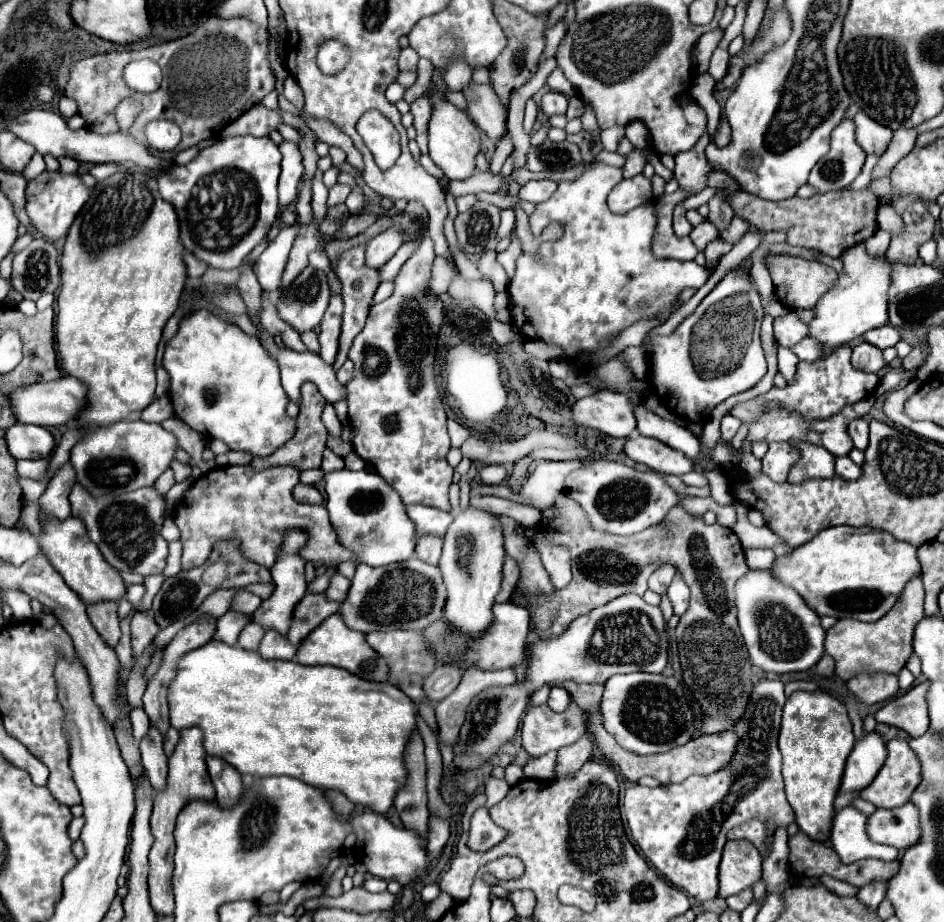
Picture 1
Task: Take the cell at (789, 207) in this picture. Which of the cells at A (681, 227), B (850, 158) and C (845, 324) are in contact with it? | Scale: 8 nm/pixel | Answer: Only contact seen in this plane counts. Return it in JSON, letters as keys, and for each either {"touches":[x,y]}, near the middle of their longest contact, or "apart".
{"A":"apart","B":{"touches":[832,191]},"C":{"touches":[850,247]}}

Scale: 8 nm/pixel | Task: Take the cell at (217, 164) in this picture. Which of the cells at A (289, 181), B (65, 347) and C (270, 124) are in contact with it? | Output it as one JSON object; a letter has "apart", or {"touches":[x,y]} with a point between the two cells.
{"A":{"touches":[279,176]},"B":{"touches":[175,211]},"C":{"touches":[245,134]}}

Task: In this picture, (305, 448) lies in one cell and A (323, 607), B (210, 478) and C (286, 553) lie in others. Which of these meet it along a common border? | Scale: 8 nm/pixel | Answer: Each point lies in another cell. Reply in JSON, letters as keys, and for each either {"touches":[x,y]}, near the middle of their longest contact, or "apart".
{"A":"apart","B":{"touches":[275,464]},"C":"apart"}

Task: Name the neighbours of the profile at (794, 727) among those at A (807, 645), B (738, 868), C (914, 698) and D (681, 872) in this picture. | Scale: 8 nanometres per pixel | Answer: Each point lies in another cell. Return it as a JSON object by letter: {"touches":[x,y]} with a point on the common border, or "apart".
{"A":"apart","B":"apart","C":"apart","D":{"touches":[782,763]}}

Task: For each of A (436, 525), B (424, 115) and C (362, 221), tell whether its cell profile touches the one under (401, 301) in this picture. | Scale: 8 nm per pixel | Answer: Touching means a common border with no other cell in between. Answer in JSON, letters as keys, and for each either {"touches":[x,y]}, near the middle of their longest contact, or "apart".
{"A":{"touches":[429,505]},"B":"apart","C":"apart"}

